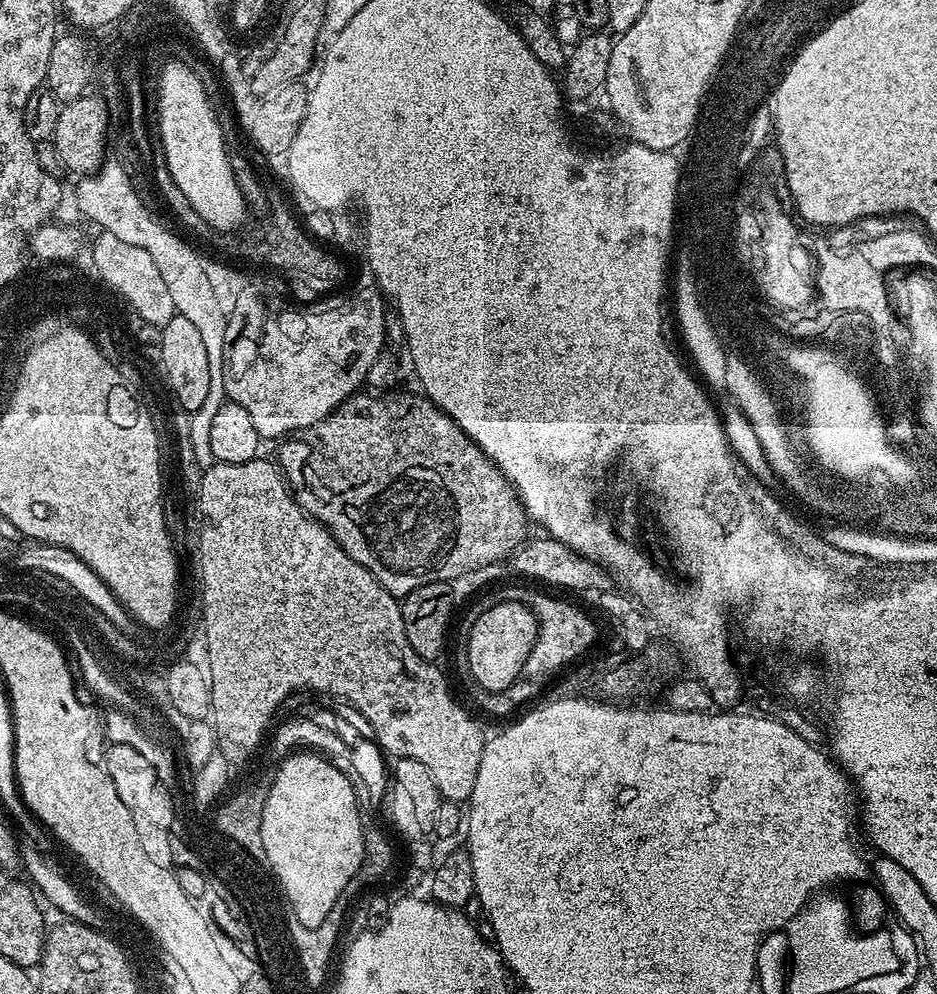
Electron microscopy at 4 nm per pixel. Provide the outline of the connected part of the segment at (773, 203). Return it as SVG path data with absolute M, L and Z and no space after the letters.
M776 198L763 201L763 208L768 212L768 232L764 237L764 251L766 255L766 276L763 278L763 288L766 288L768 295L778 300L786 310L792 308L804 308L808 303L812 304L817 295L816 277L817 266L810 251L804 245L800 237L801 225L795 219L791 220L786 213L780 209L781 201Z

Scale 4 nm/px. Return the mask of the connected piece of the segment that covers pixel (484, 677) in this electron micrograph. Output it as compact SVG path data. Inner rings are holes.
M521 601L501 602L498 606L491 607L486 614L473 619L472 637L468 640L468 672L476 679L475 687L488 692L500 692L506 690L512 683L521 679L526 658L530 658L530 652L534 650L536 635L540 628L536 624L536 615Z

